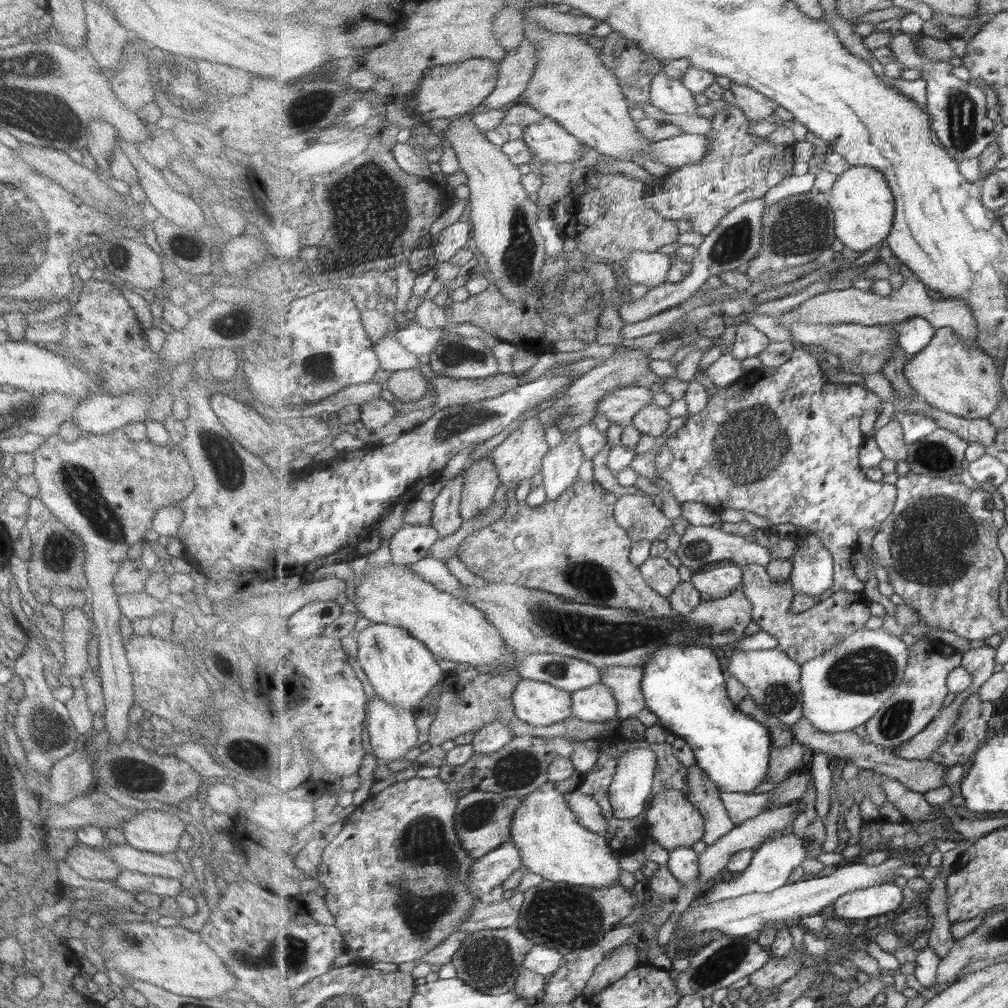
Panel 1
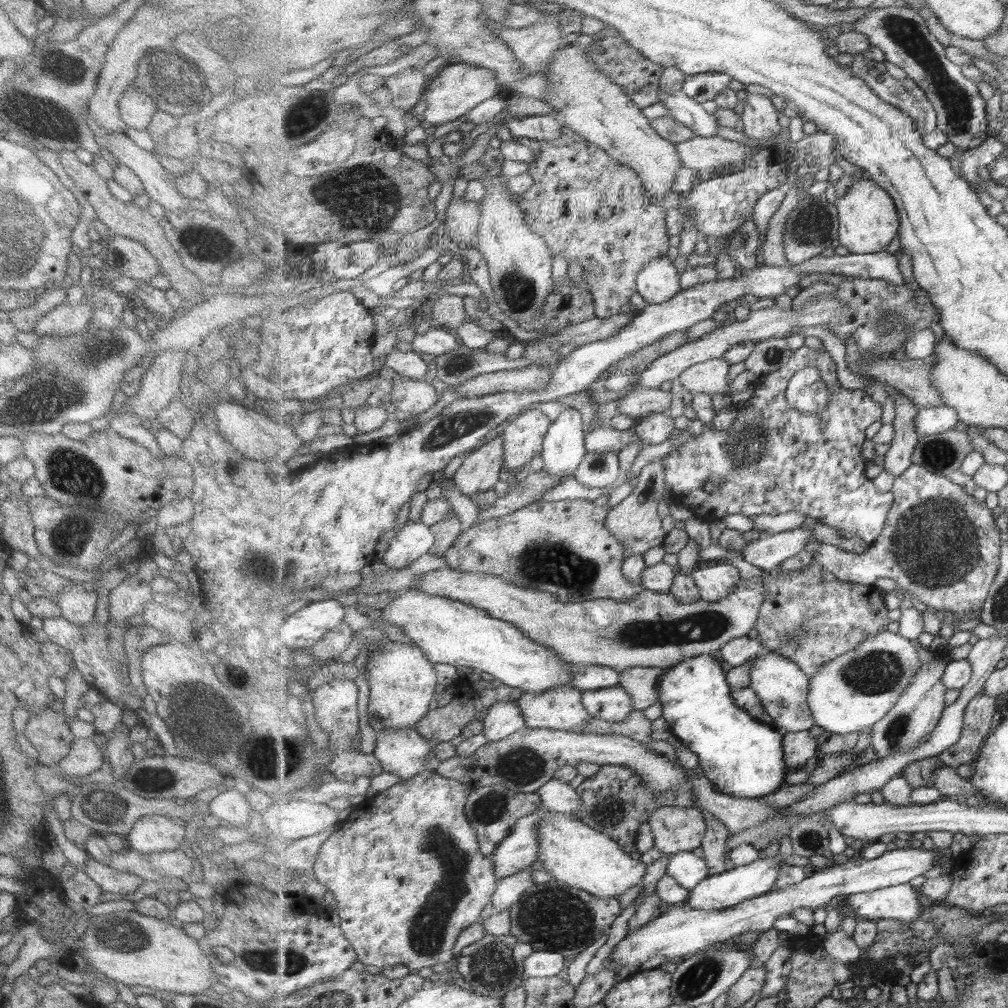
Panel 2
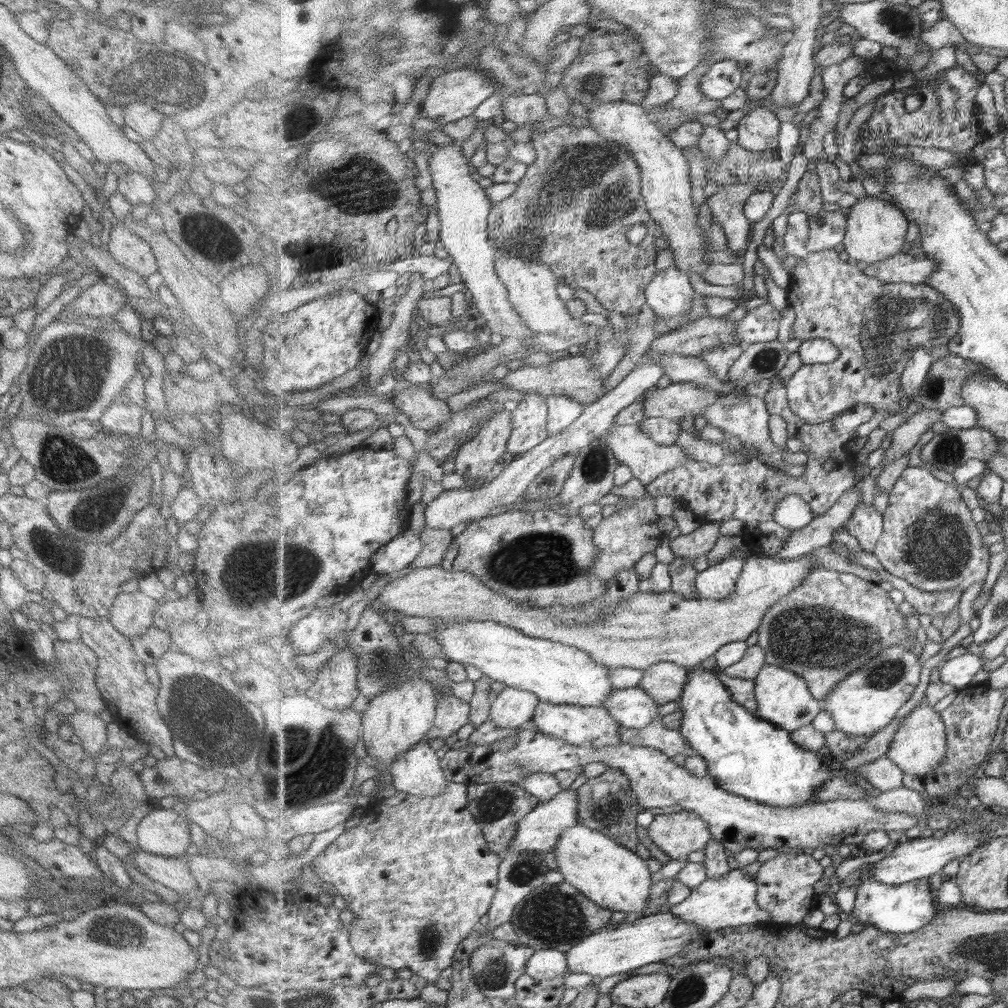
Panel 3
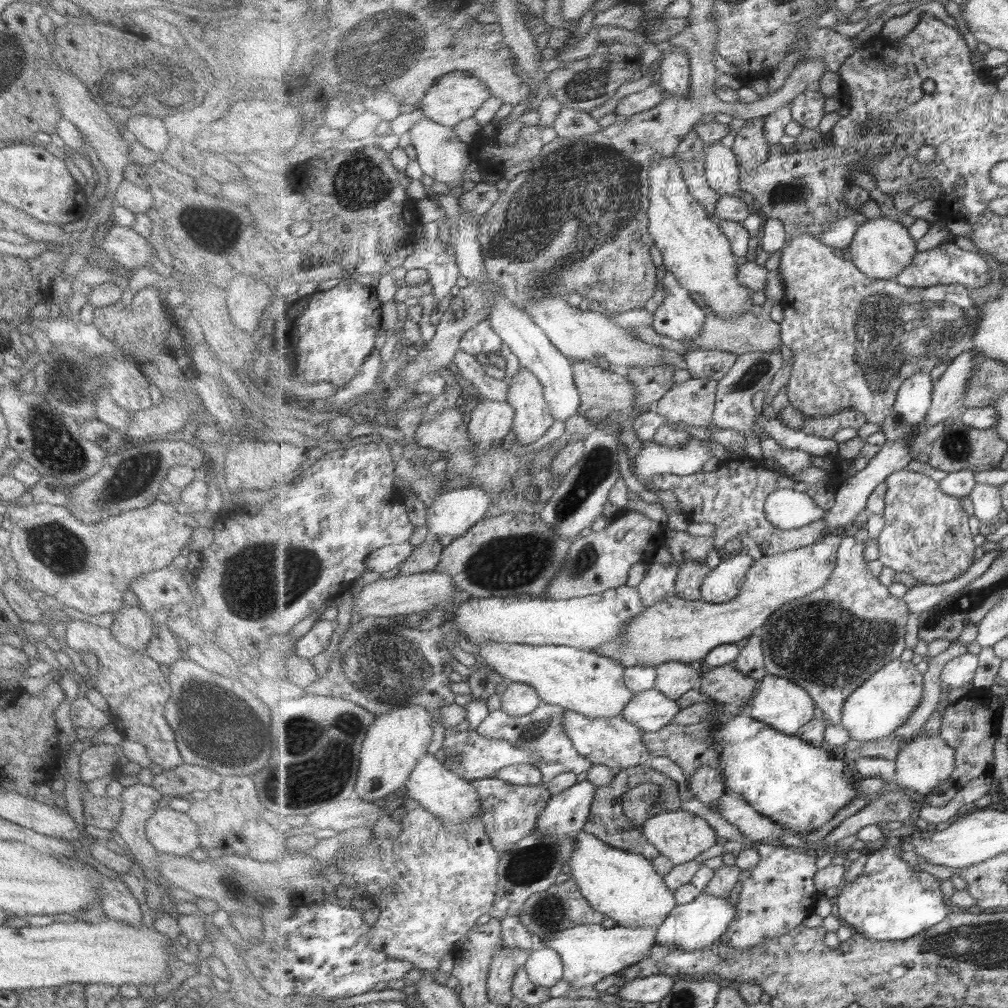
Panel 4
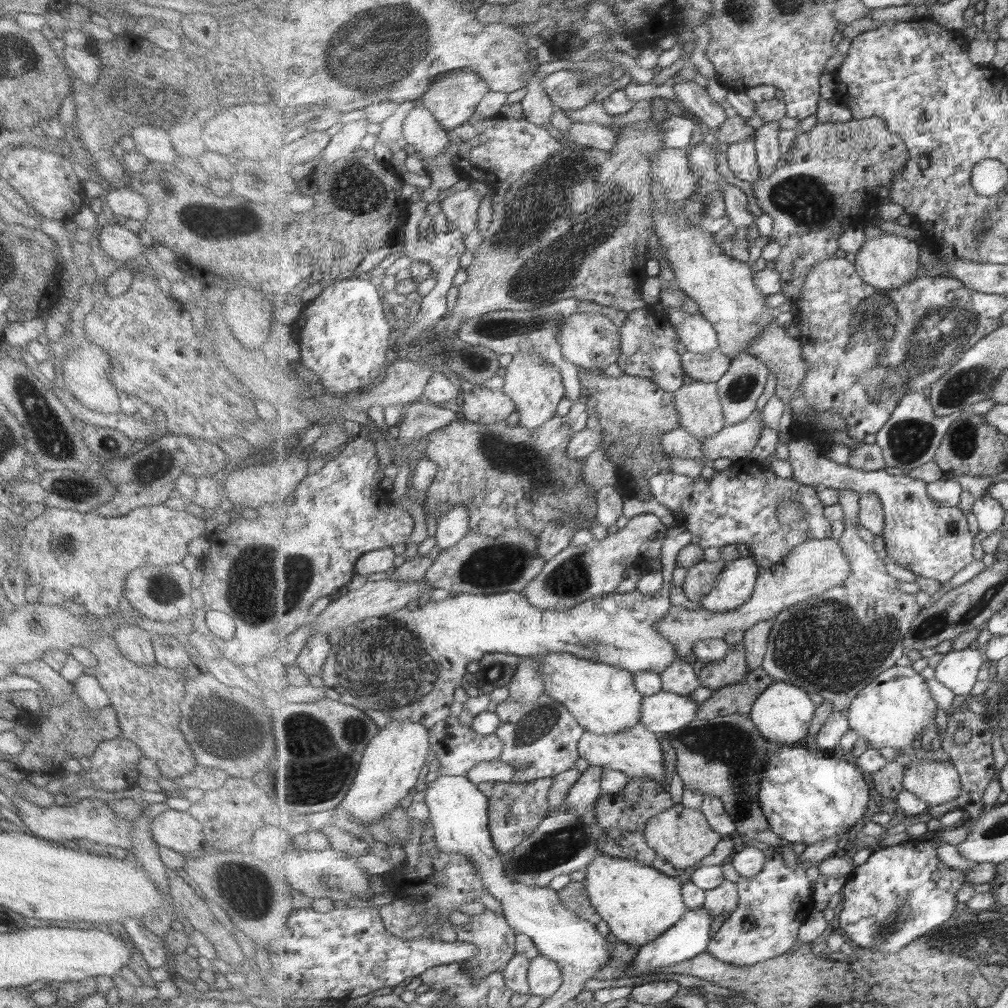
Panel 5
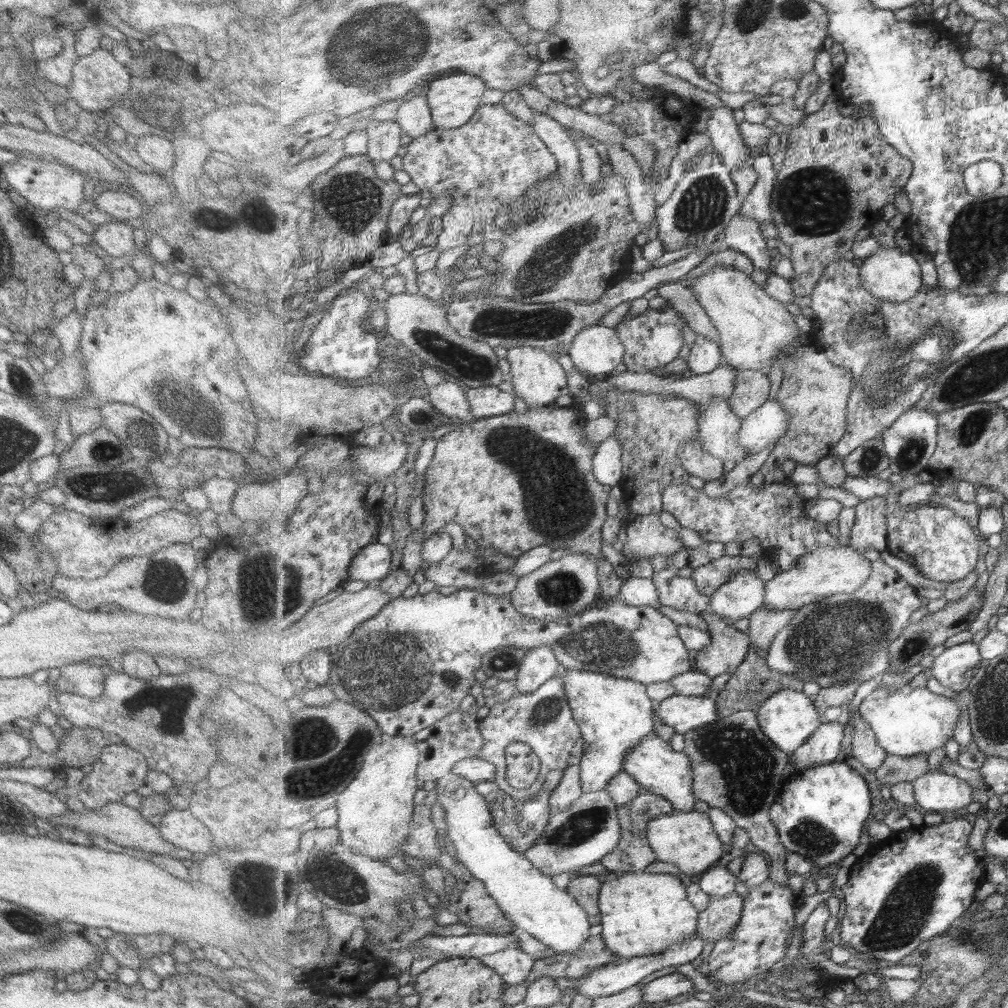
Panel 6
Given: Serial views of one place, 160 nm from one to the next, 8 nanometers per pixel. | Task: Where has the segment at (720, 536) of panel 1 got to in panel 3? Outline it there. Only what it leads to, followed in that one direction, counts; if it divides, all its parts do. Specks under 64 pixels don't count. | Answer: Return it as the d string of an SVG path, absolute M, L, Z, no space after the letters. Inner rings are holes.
M861 488L848 490L824 515L816 516L805 528L792 531L781 551L773 555L763 554L763 557L797 559L829 547L835 538L835 532L848 526L849 519L856 512L860 502L863 502Z

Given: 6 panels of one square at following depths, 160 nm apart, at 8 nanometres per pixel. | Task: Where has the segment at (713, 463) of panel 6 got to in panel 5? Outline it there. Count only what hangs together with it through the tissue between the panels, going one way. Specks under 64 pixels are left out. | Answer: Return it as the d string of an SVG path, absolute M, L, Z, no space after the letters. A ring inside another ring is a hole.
M681 427L664 434L662 445L665 452L672 458L704 458L704 441Z

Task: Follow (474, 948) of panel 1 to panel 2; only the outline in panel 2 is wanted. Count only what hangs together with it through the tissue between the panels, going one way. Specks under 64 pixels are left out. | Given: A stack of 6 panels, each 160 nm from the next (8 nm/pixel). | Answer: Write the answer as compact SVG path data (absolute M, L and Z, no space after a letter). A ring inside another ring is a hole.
M488 934L471 946L463 948L455 960L458 962L457 970L463 976L466 985L476 994L504 997L510 990L524 984L524 962L535 951L532 944L523 942L514 934Z

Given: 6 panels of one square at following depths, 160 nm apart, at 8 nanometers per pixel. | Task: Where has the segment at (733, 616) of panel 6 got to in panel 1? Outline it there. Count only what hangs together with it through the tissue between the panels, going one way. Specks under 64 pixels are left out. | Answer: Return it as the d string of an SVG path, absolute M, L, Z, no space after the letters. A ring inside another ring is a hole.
M720 561L703 567L703 570L693 574L691 583L701 592L704 601L725 598L744 583L744 568L732 561Z

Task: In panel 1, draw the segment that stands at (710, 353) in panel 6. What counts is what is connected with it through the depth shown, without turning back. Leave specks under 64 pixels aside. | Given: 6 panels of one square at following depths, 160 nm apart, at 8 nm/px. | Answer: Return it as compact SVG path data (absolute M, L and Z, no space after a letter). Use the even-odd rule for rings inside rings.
M632 250L626 258L628 278L632 283L645 285L648 290L668 282L670 267L669 255L659 252Z

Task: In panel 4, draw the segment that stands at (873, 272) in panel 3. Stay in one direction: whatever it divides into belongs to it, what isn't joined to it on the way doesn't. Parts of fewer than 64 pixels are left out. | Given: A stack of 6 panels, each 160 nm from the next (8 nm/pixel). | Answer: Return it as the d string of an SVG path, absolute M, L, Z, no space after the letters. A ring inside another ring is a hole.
M943 242L933 249L918 252L912 264L898 274L896 281L908 287L927 288L935 285L962 284L971 289L987 286L993 274L993 268L983 256L963 250L953 242Z

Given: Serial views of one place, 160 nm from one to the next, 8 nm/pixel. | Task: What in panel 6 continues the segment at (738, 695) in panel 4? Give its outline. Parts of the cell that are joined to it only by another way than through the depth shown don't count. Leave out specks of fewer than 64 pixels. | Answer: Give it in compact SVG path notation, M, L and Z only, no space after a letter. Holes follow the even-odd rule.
M710 610L701 613L700 617L708 627L712 645L698 653L697 670L709 674L714 680L725 672L734 673L748 655L750 636L729 626L727 619Z

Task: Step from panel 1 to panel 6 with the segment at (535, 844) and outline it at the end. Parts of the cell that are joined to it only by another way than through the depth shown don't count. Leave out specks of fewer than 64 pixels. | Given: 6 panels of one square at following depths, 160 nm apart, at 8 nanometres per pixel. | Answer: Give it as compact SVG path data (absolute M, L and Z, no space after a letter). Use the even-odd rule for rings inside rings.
M609 871L600 891L600 909L602 932L606 945L619 957L635 958L636 956L649 956L661 954L673 948L676 944L694 938L699 931L700 912L693 906L688 897L688 888L683 886L681 878L671 874L649 874L641 872L626 872L619 875L619 871Z

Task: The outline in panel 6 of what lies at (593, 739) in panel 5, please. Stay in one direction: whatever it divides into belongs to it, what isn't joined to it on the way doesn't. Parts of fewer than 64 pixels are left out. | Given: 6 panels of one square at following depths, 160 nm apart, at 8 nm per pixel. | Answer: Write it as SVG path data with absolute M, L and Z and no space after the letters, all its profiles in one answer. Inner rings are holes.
M654 732L628 752L624 771L634 776L642 787L647 788L653 794L664 796L678 811L695 811L699 798L694 793L692 760L683 750L680 752L673 750L669 741L659 738Z

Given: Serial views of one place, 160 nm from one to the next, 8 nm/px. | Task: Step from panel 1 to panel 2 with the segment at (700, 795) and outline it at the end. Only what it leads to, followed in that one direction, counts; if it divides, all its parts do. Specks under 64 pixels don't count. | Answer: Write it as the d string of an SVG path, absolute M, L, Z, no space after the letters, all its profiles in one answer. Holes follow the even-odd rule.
M710 812L705 813L705 822L708 824L708 832L702 842L704 859L708 862L711 875L718 875L727 870L725 856L730 852L730 833L727 826L717 821Z

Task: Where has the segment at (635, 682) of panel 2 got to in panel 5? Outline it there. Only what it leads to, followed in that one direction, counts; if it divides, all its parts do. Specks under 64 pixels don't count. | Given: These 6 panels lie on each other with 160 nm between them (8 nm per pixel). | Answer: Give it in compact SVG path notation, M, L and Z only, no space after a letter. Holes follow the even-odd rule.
M679 658L661 673L663 691L689 697L701 687L699 675L693 670L692 659Z

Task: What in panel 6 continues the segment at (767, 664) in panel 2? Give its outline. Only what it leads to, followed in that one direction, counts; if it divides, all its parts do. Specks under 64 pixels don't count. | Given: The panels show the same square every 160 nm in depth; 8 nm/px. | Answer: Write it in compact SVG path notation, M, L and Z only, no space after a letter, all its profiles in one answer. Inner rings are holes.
M785 689L775 693L766 700L757 714L764 733L777 745L777 748L789 754L807 743L823 723L814 700L796 689Z

